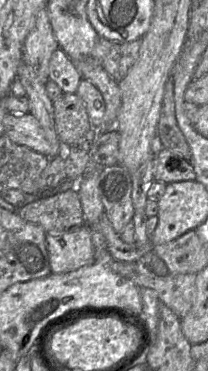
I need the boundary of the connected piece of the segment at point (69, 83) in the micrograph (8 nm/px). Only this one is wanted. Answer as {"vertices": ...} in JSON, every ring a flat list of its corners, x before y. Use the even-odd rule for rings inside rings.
{"vertices":[[58,48,49,60,48,79,55,82,63,93,76,93,82,76,75,67,74,61]]}

